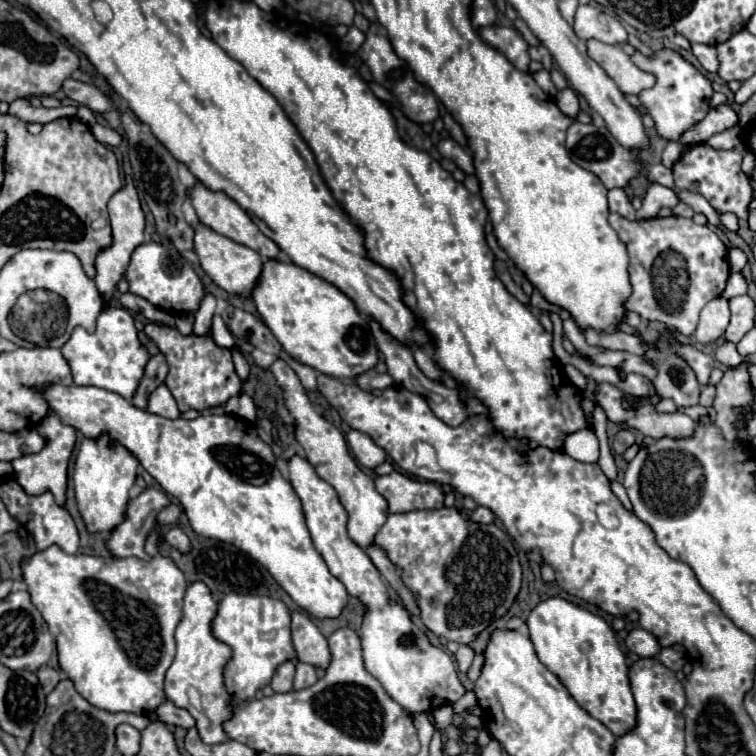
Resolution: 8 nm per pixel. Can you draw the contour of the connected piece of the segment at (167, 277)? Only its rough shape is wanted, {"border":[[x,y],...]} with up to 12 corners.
{"border":[[158,242],[126,268],[130,292],[172,314],[206,294],[192,266]]}

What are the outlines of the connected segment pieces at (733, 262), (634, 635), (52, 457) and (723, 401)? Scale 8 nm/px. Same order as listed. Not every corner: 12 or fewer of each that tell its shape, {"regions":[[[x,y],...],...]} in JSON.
{"regions":[[[738,248],[728,250],[728,264],[732,272],[746,266],[746,254]],[[642,628],[626,638],[626,648],[640,658],[660,652],[658,640]],[[54,412],[40,424],[42,452],[12,462],[28,494],[66,500],[76,430]],[[748,364],[728,370],[716,386],[716,428],[734,440],[732,406],[750,408]]]}

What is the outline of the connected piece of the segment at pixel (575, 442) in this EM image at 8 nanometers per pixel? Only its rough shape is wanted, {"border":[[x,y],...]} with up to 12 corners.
{"border":[[594,430],[566,438],[564,452],[578,462],[596,462],[599,441]]}

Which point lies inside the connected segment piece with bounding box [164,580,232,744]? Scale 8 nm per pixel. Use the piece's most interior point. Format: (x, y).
(200, 659)

